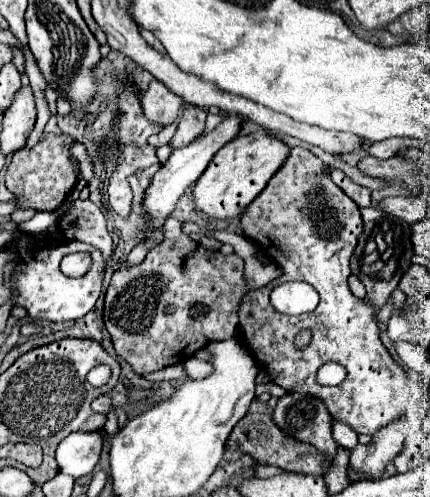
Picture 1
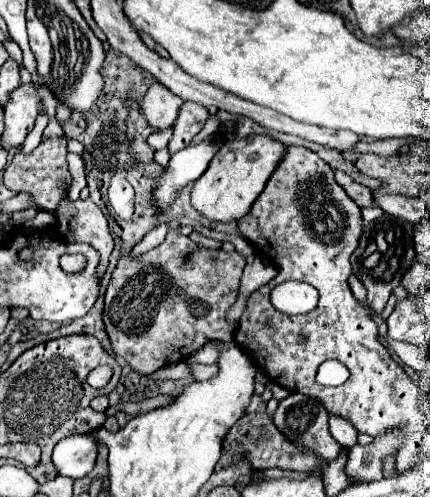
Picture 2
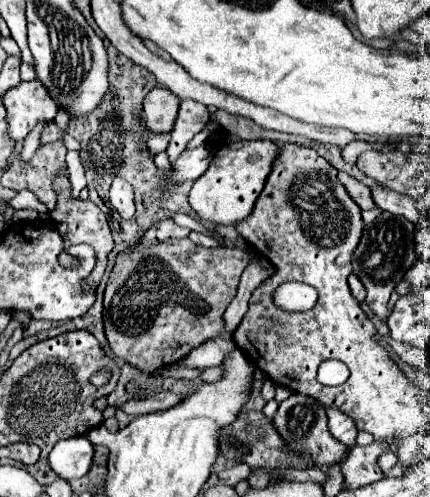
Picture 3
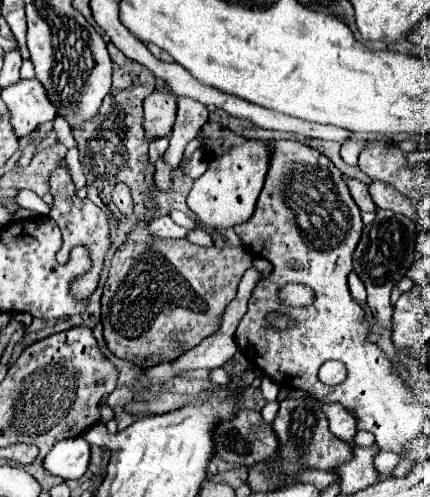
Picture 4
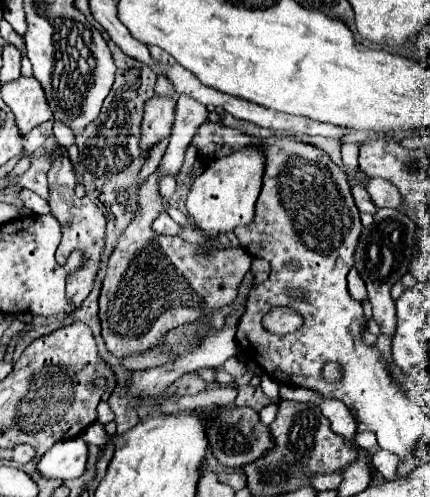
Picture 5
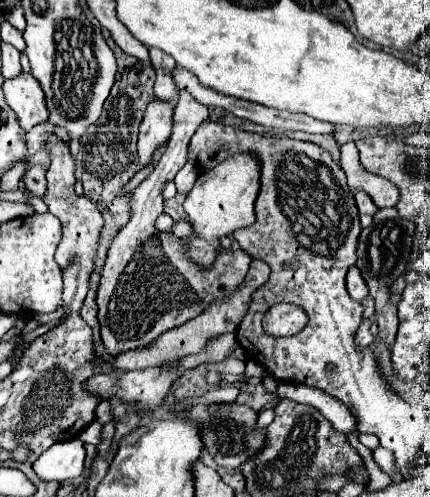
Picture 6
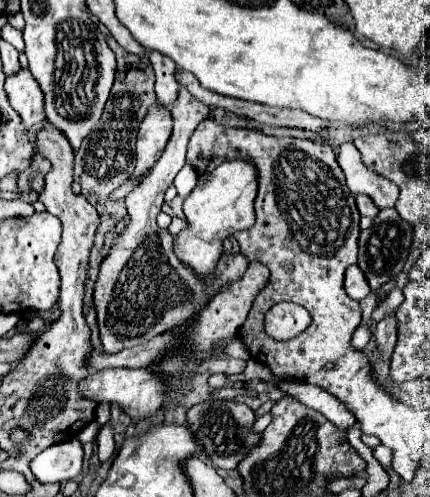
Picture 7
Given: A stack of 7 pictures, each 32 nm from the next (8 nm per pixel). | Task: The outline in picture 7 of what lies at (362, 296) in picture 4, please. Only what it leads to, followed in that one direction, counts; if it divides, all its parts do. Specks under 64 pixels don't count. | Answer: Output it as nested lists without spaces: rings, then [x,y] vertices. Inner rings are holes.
[[[356,264],[346,270],[344,288],[346,288],[346,292],[348,292],[348,296],[350,296],[352,300],[362,300],[362,298],[370,292],[366,278],[364,278],[364,274],[360,272],[360,268],[358,268]]]

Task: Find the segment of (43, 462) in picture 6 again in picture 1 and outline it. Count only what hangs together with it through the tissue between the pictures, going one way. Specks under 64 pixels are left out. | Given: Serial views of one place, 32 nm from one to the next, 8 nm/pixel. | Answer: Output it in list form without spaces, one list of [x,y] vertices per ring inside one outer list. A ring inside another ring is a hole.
[[[72,432],[58,444],[56,462],[62,474],[70,474],[74,478],[86,476],[94,470],[100,460],[104,444],[104,434],[96,432]]]

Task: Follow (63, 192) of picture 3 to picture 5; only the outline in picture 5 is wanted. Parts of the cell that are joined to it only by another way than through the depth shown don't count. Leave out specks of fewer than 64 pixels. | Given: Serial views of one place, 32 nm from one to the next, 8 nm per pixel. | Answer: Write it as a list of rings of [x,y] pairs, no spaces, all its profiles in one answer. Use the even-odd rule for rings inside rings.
[[[66,154],[56,158],[52,172],[48,172],[48,182],[50,182],[50,214],[58,220],[60,228],[62,228],[62,244],[56,252],[56,260],[58,260],[58,264],[60,264],[60,260],[64,260],[64,256],[68,260],[70,252],[76,248],[80,248],[86,258],[84,268],[80,272],[74,272],[72,280],[68,280],[68,300],[72,300],[72,304],[82,304],[84,298],[90,294],[90,290],[94,286],[94,278],[100,270],[100,254],[104,250],[104,236],[106,236],[106,216],[90,198],[86,198],[86,196],[78,198],[74,194],[76,178],[74,178],[72,164]]]

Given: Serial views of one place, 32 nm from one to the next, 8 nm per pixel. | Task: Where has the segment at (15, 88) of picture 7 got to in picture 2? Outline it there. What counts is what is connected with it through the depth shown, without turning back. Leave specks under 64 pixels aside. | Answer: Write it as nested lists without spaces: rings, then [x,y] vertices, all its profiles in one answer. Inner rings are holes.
[[[22,84],[16,92],[12,92],[12,100],[8,100],[8,108],[4,108],[4,150],[12,150],[22,146],[28,132],[34,128],[38,108],[44,104],[50,116],[56,114],[56,96],[50,88],[36,88],[34,84]]]

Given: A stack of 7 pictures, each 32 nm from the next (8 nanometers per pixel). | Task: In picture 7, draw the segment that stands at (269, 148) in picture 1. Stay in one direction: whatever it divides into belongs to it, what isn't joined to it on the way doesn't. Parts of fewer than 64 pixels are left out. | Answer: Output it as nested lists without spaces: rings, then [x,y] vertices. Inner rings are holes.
[[[224,160],[212,172],[198,178],[198,184],[184,200],[188,230],[176,236],[176,254],[202,278],[214,272],[222,254],[222,240],[254,224],[254,200],[258,192],[258,172],[248,160]]]

